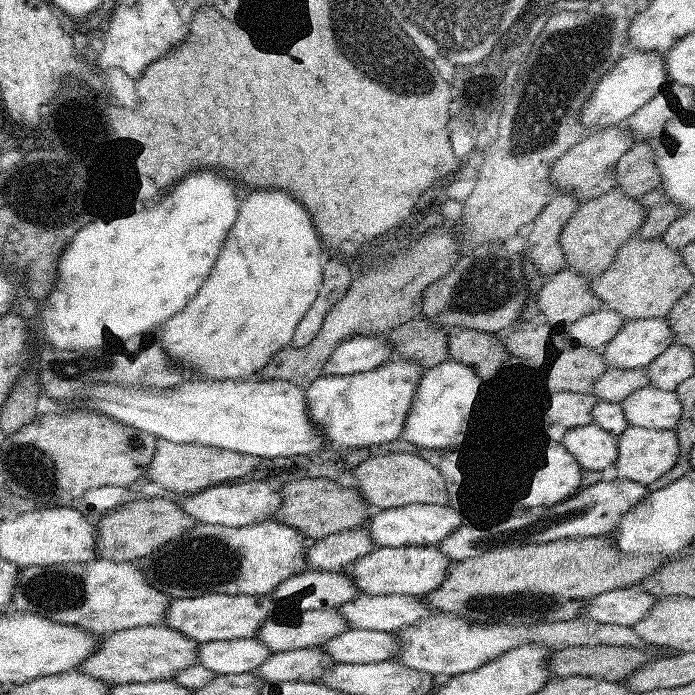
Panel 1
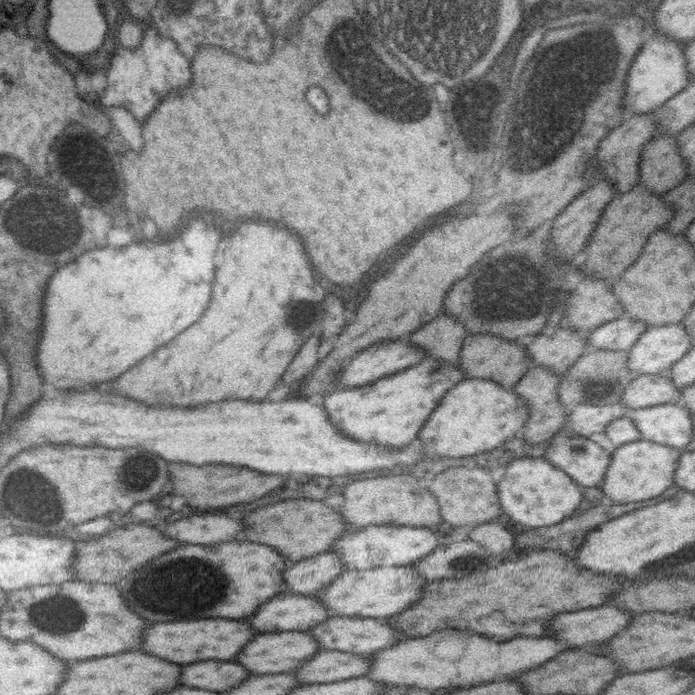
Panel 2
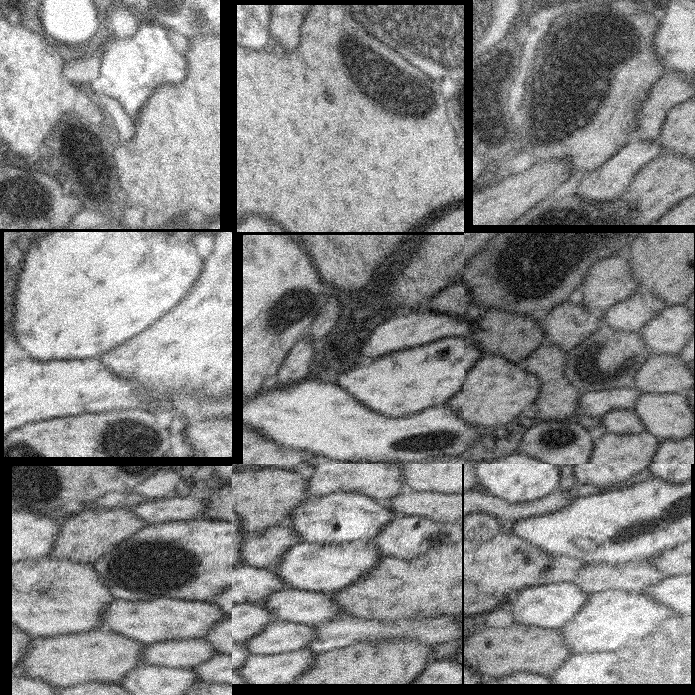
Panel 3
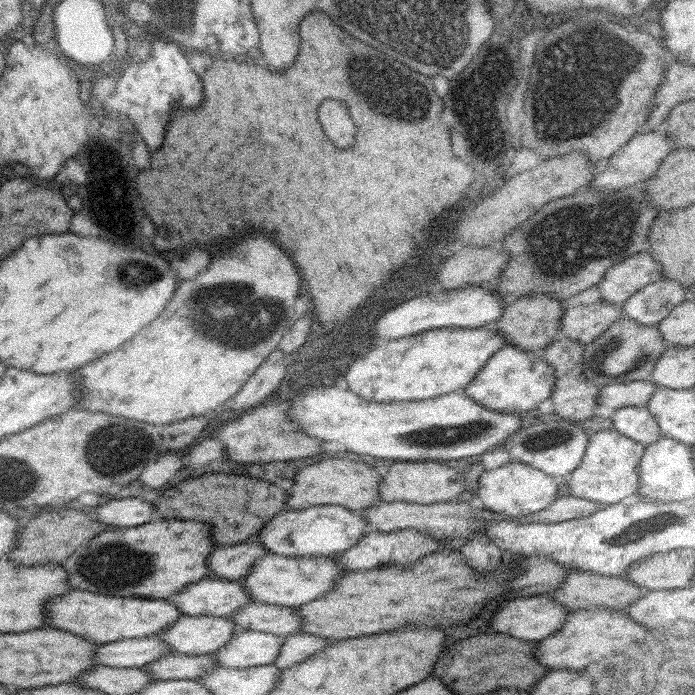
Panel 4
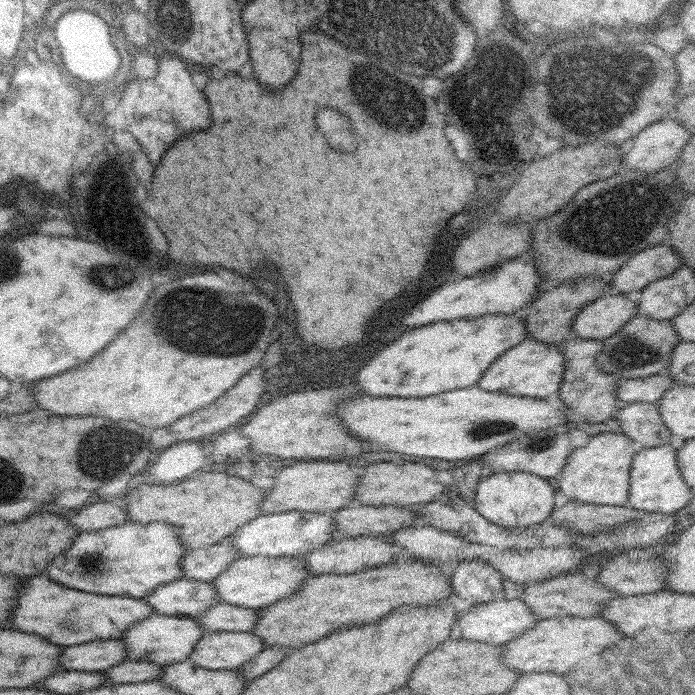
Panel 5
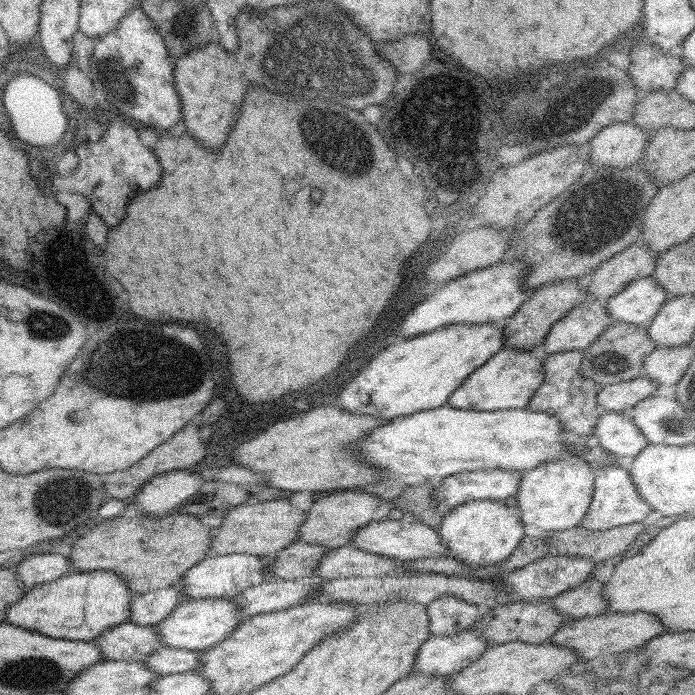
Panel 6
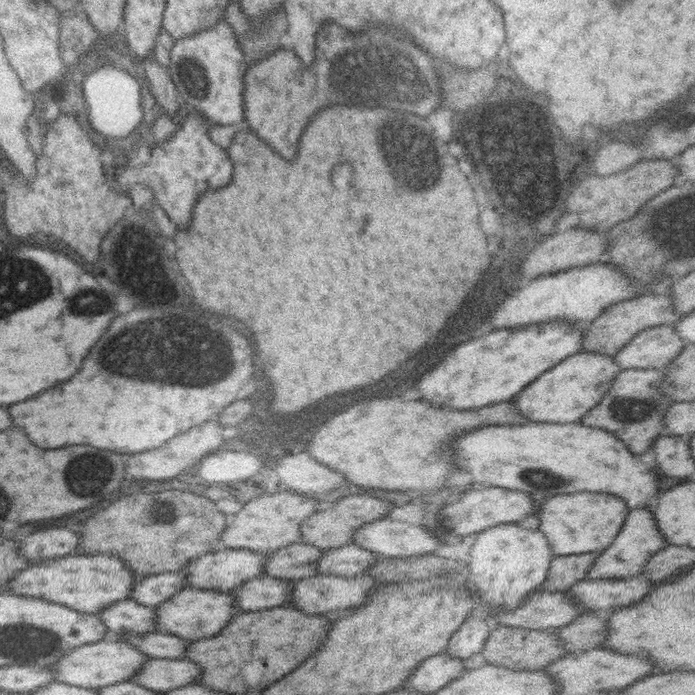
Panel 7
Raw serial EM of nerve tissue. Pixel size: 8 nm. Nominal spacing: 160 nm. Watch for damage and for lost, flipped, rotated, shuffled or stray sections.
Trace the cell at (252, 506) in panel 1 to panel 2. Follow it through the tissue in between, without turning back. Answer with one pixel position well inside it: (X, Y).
(199, 530)

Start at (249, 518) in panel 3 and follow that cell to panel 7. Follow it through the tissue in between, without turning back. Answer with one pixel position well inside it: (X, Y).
(153, 534)

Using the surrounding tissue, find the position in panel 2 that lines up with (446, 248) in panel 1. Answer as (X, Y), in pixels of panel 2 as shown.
(449, 265)

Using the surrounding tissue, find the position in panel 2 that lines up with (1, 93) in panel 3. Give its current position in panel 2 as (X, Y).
(12, 122)

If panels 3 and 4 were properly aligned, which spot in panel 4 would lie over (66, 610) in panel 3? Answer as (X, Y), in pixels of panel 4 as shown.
(55, 608)

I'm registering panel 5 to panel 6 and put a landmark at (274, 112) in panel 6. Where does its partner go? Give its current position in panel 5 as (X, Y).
(329, 79)

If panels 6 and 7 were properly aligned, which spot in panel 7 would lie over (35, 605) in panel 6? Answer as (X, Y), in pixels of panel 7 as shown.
(63, 576)

